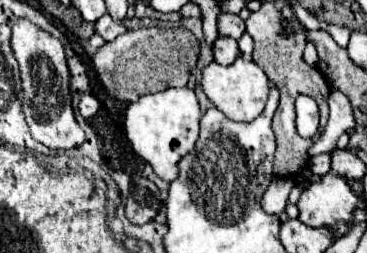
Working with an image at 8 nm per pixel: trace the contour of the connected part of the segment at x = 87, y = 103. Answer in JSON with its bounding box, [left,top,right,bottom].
[79,93,99,119]

